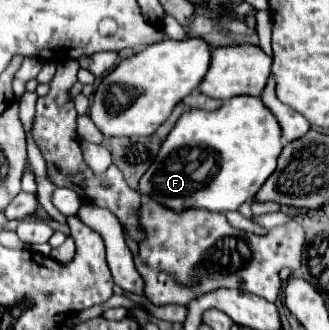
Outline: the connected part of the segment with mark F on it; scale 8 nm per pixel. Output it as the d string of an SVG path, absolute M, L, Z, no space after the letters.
M235 96L213 112L187 110L139 180L139 192L171 210L237 210L243 202L251 200L273 174L281 148L283 142L277 118L257 96Z

